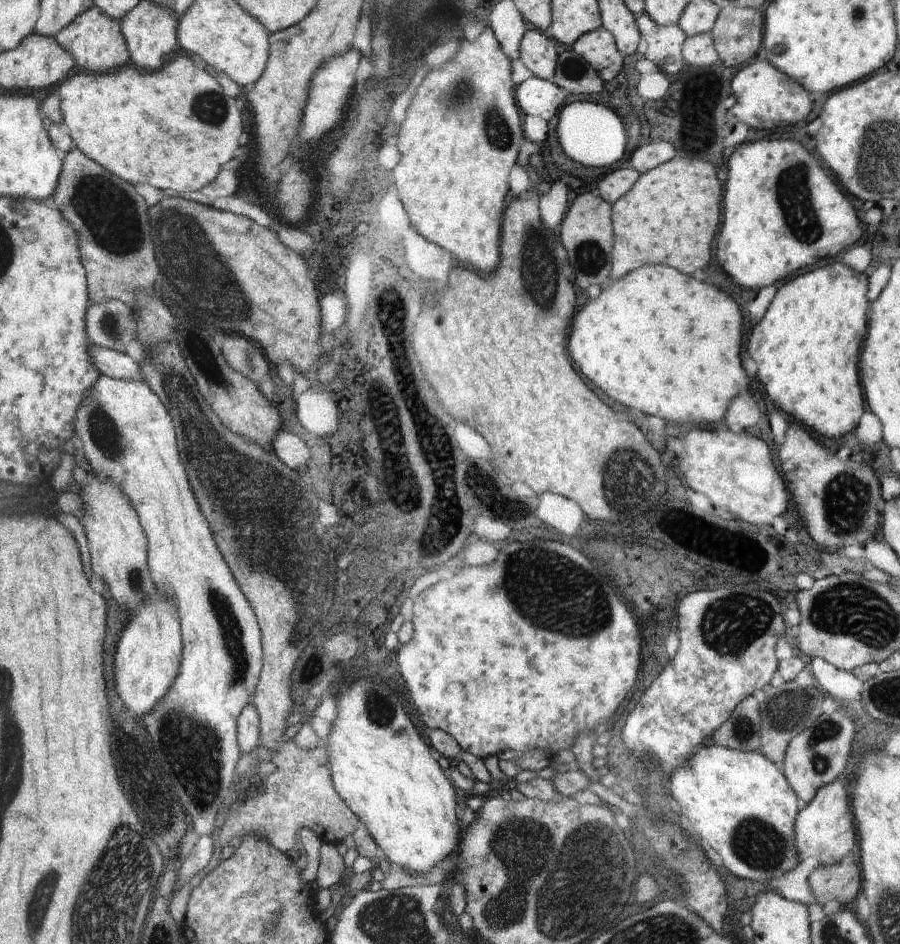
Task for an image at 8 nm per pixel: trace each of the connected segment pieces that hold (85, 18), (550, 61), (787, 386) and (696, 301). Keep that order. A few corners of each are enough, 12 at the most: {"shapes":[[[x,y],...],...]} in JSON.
{"shapes":[[[96,5],[60,33],[79,70],[102,74],[130,58],[121,21]],[[527,30],[519,57],[534,76],[554,76],[561,47]],[[868,278],[780,286],[748,338],[774,402],[815,435],[862,416]],[[670,266],[589,298],[567,338],[606,396],[723,420],[740,308]]]}

